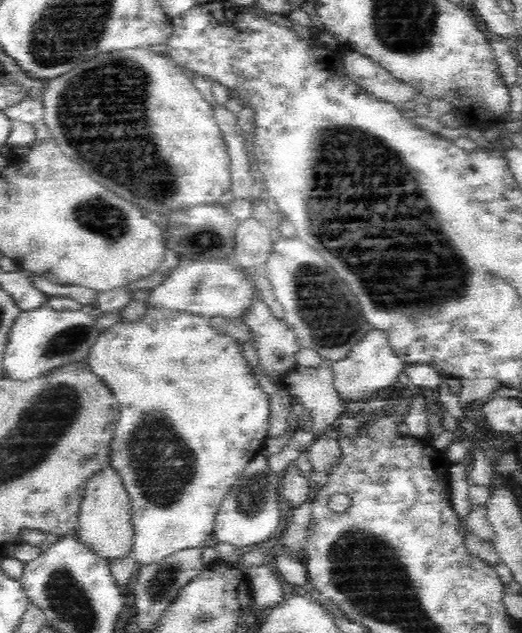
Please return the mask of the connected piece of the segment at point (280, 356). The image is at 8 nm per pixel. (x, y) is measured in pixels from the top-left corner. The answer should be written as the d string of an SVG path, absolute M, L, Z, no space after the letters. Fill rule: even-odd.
M259 294L255 296L255 304L251 306L249 314L243 320L253 335L252 340L254 341L261 370L271 376L272 380L278 380L279 382L286 370L292 369L297 365L297 352L301 350L298 339L287 328L285 321L281 320L281 318L276 318L271 313L269 307L260 299Z

